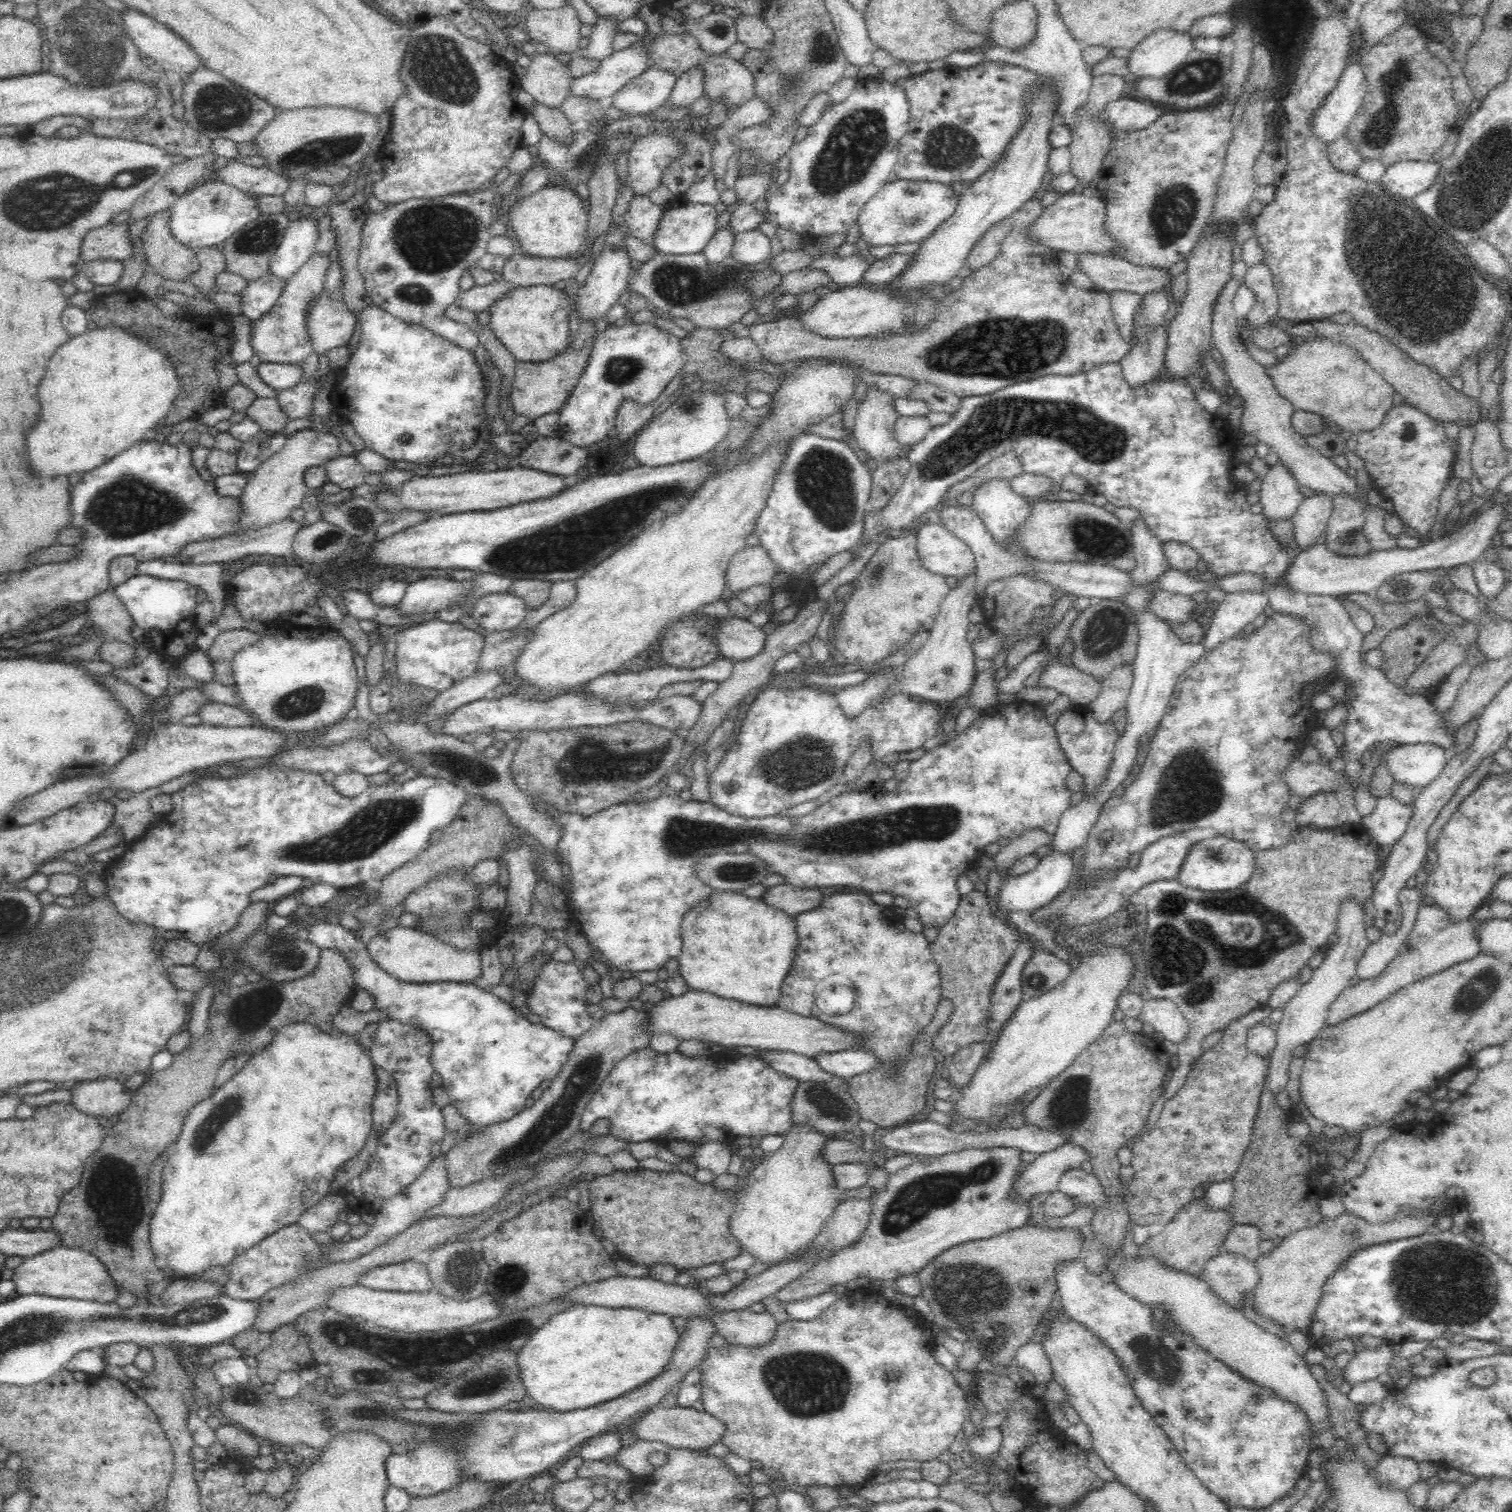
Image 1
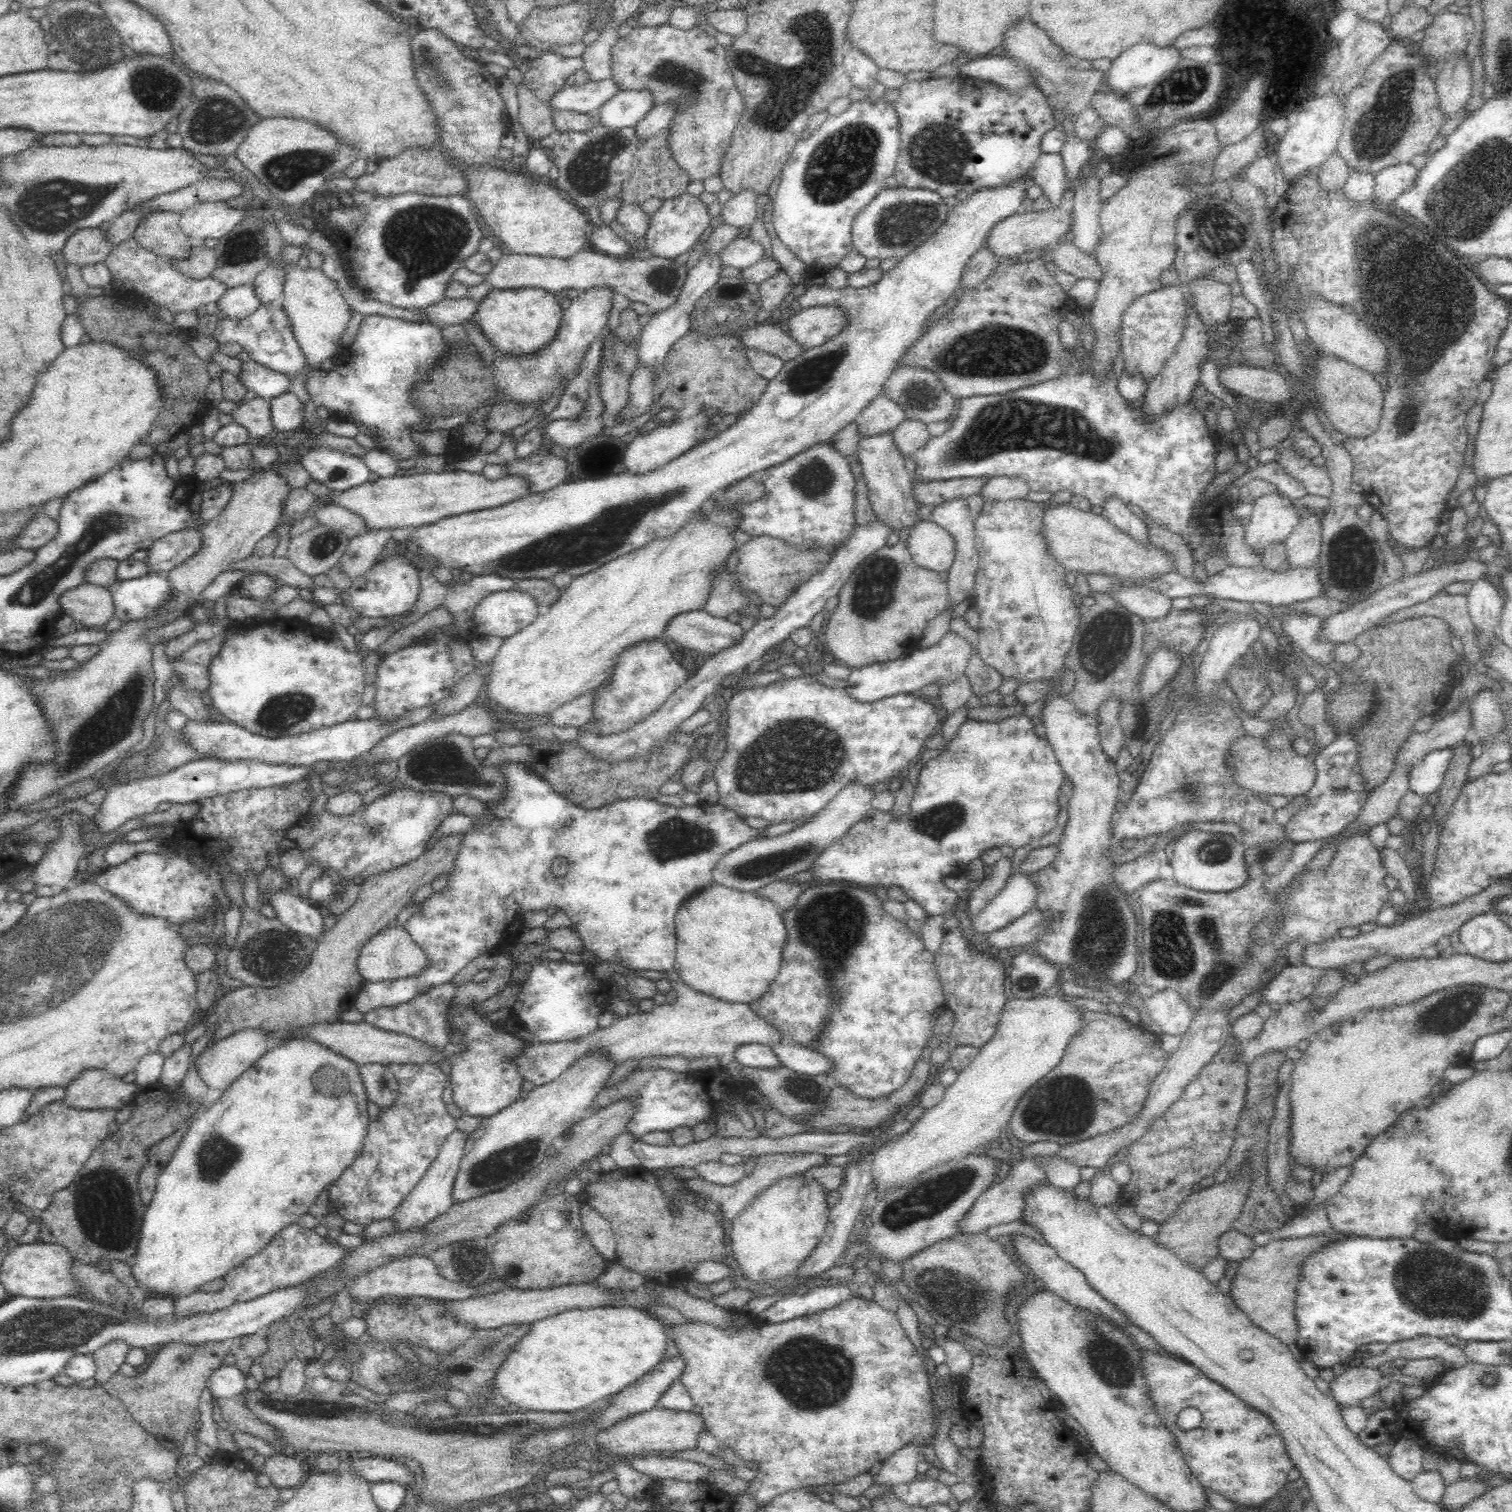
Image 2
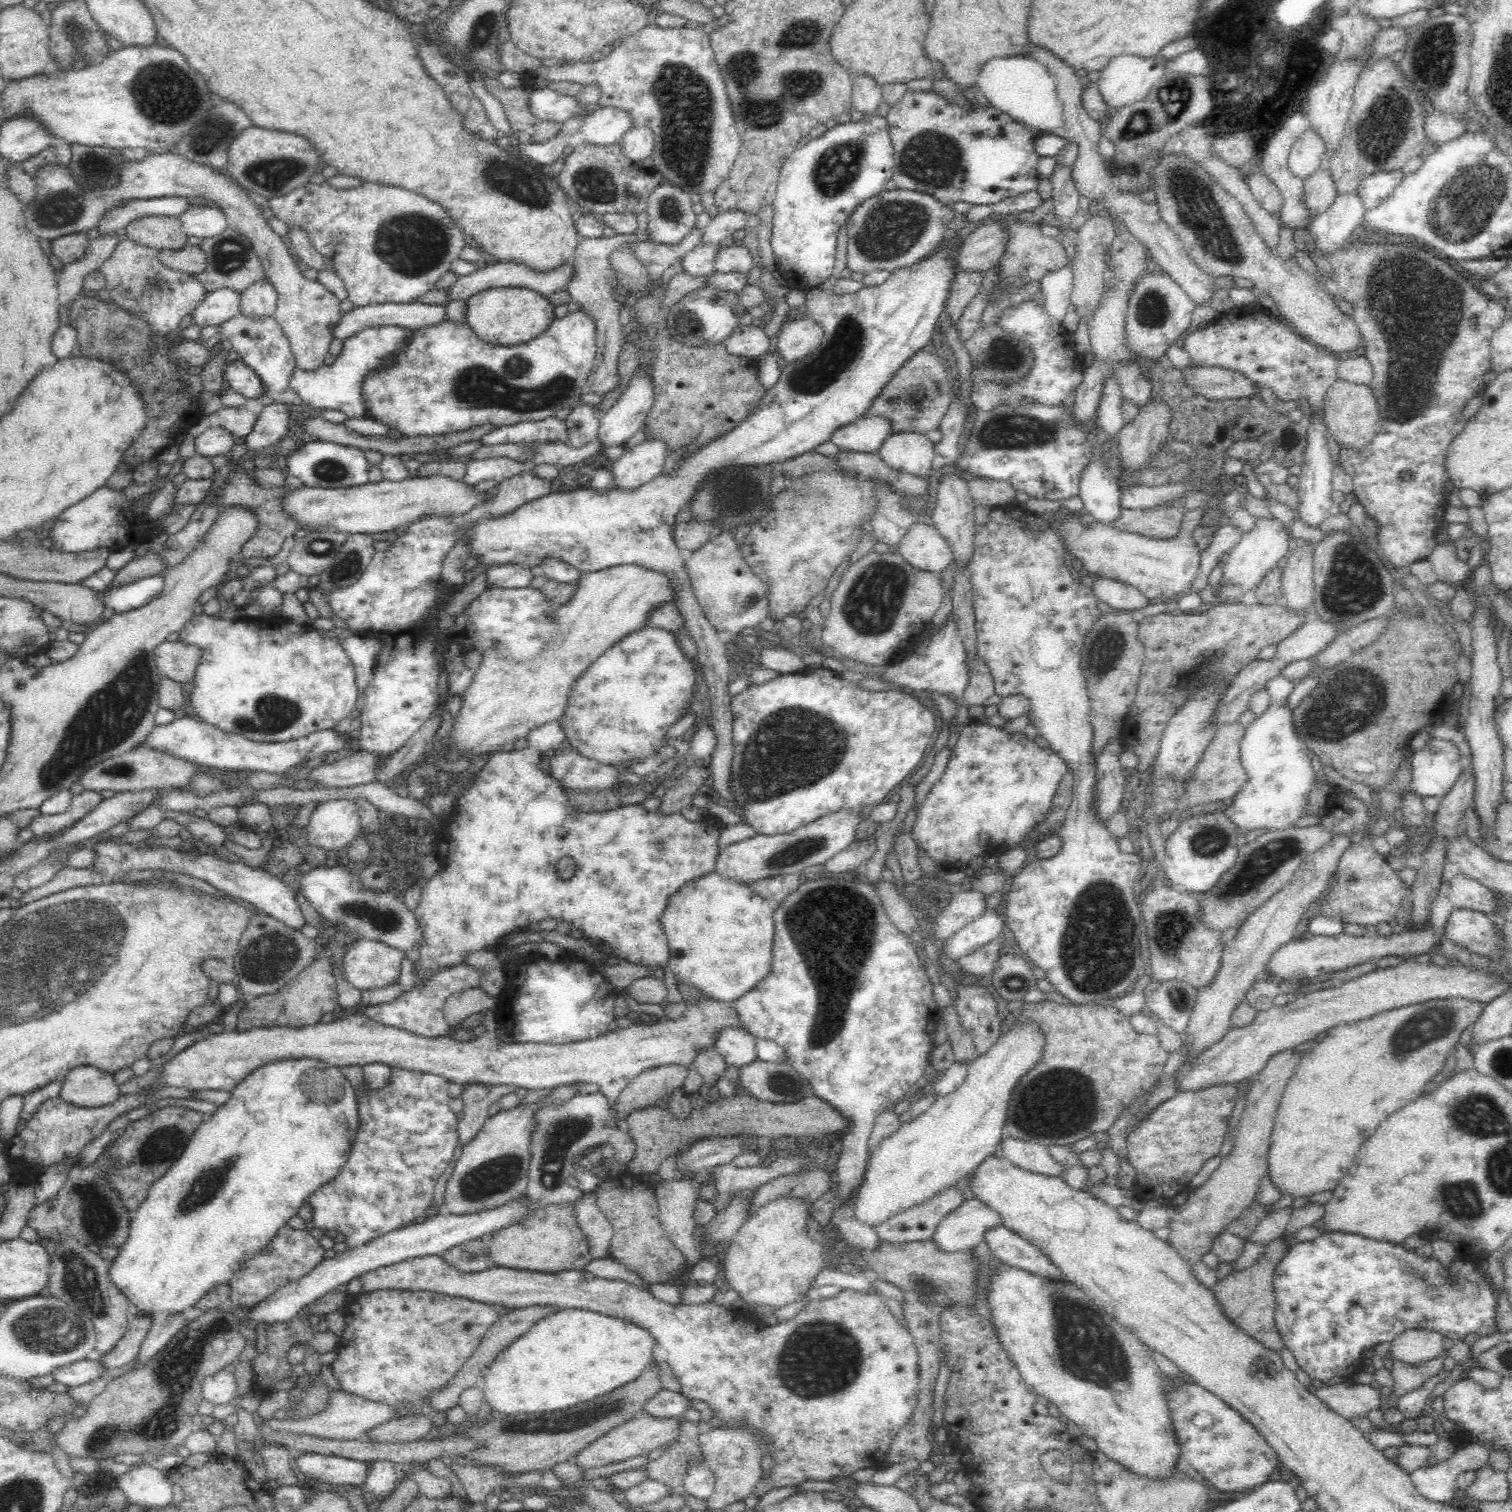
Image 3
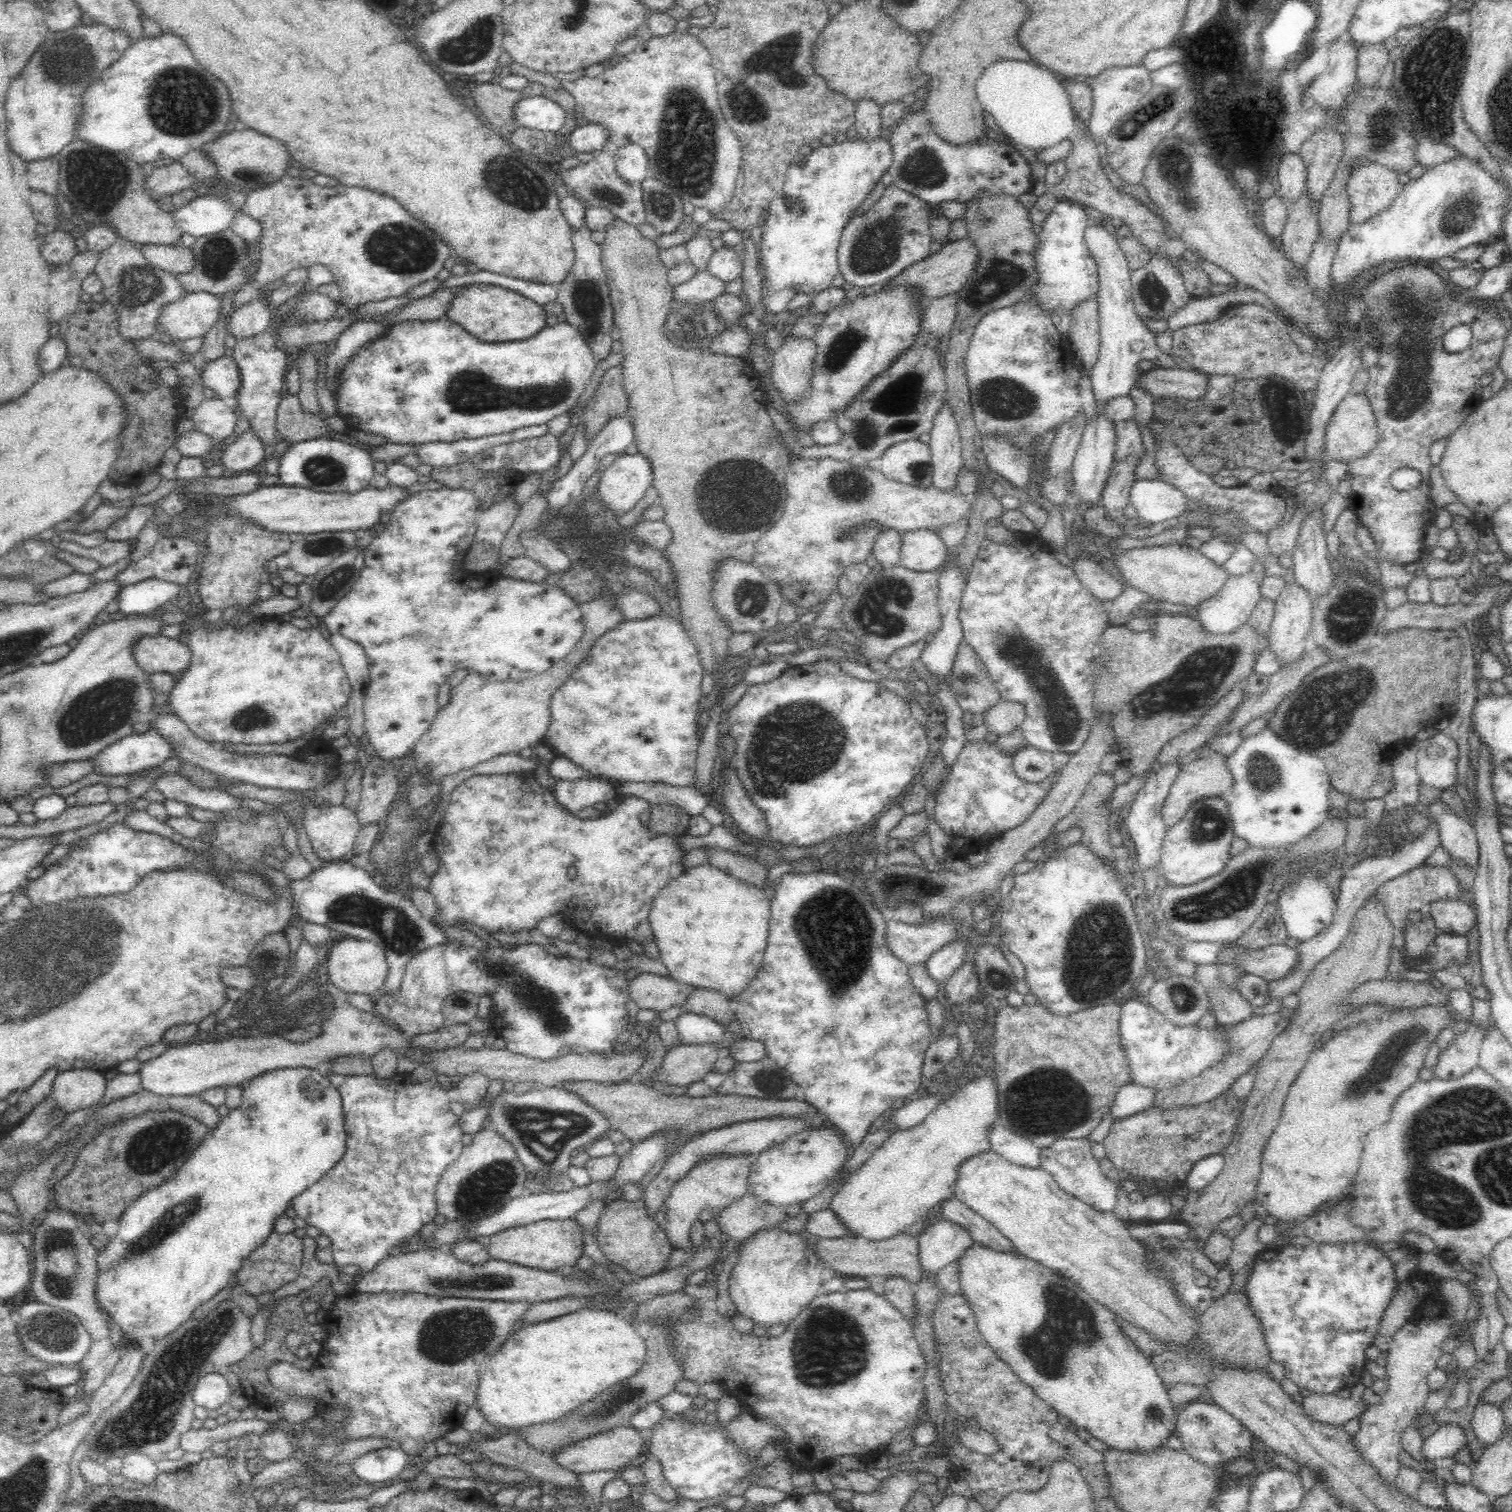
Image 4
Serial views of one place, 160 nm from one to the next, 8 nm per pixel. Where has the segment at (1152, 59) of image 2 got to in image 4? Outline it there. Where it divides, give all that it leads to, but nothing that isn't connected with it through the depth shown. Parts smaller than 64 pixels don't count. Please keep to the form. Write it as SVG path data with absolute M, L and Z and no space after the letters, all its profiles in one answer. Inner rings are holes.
M1144 65L1114 66L1103 70L1098 76L1093 77L1090 85L1093 98L1093 109L1086 122L1087 133L1092 141L1101 142L1116 127L1122 118L1133 114L1140 104L1140 100L1150 92L1153 86L1150 70Z

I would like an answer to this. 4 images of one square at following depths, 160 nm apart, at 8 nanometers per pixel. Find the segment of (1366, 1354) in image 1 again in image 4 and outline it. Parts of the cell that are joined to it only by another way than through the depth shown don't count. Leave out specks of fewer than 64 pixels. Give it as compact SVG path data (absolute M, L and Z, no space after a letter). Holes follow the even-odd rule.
M1359 1381L1346 1393L1316 1394L1312 1392L1303 1398L1301 1405L1312 1420L1341 1426L1356 1416L1359 1418L1366 1409L1370 1408L1362 1401L1364 1391L1365 1386Z

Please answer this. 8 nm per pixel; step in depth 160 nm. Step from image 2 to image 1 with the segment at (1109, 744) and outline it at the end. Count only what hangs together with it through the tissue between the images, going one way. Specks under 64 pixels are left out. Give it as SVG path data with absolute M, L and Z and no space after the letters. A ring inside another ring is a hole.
M1133 664L1116 666L1102 681L1098 696L1089 703L1095 720L1110 722L1117 710L1125 708L1132 683Z

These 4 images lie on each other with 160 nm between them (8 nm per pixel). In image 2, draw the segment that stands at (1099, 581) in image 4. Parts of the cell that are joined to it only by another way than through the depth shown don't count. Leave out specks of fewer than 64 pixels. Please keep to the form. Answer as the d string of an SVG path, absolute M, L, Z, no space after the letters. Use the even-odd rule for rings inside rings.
M1144 585L1120 587L1110 595L1122 608L1141 618L1162 618L1172 609L1171 598Z

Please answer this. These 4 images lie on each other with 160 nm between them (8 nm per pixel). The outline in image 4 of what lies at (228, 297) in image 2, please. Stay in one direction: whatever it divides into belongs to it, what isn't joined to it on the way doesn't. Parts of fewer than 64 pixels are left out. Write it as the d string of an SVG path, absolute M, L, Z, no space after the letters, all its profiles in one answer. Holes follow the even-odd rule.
M208 292L186 293L183 297L163 306L157 318L156 338L161 334L170 336L174 342L204 336L217 323L221 311L221 297Z

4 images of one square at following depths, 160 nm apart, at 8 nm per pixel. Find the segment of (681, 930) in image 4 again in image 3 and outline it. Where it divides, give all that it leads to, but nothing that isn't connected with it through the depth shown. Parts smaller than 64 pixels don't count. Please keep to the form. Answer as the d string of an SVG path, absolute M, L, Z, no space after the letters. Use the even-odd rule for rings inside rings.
M716 870L706 876L686 882L668 898L668 906L659 918L666 933L670 964L676 980L693 986L716 1001L738 1000L770 974L774 936L775 904L755 894L747 885L721 876Z

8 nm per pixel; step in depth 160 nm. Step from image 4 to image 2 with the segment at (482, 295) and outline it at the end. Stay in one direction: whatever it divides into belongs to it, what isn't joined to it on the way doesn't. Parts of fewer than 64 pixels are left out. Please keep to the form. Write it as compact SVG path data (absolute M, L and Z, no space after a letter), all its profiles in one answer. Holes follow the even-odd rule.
M543 288L492 289L479 302L473 320L499 354L524 358L552 342L563 312L554 293Z

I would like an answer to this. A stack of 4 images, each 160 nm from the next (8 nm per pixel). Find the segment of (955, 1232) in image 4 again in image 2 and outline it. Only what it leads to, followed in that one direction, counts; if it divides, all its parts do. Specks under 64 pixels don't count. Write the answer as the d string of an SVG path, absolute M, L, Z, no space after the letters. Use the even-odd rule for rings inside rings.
M1034 1157L1034 1160L1024 1158L1021 1161L1013 1161L1008 1176L1002 1182L994 1183L990 1188L982 1191L982 1194L976 1198L959 1224L961 1232L964 1235L976 1234L985 1232L992 1226L1018 1220L1024 1210L1027 1192L1038 1183L1048 1183L1046 1173L1041 1167L1041 1160L1035 1160Z

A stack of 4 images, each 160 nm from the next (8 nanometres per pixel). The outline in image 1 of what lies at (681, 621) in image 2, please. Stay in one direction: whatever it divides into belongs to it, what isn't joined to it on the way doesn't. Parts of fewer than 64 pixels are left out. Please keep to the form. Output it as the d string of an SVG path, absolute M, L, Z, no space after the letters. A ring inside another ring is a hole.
M726 617L718 624L715 642L719 654L734 661L743 661L758 654L765 645L766 633L749 620Z

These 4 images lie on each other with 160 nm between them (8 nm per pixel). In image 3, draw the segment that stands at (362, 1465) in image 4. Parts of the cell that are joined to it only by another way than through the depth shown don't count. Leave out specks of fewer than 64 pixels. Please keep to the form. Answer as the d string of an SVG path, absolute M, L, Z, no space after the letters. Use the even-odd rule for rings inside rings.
M369 1461L367 1475L362 1484L362 1488L371 1499L377 1498L382 1500L393 1491L400 1478L398 1465L392 1461Z

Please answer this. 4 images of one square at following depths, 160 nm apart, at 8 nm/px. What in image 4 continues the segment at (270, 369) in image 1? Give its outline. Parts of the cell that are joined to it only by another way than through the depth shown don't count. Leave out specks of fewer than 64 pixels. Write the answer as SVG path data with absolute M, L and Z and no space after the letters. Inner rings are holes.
M216 358L204 366L200 374L202 386L213 390L216 398L223 400L226 405L233 407L234 399L238 396L238 388L242 386L242 377L234 358Z

